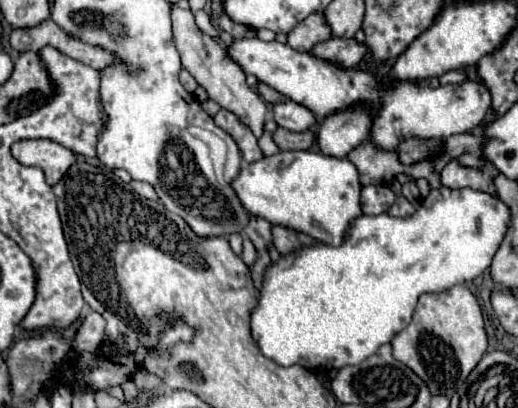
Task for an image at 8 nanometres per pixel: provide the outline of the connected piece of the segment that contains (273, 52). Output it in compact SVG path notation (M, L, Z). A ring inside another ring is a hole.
M258 37L234 39L232 45L226 47L226 55L246 75L254 75L258 81L270 85L288 99L302 103L318 117L326 117L332 111L346 107L346 103L354 103L354 99L370 99L370 95L378 91L374 75L364 71L338 71L338 67L330 67L330 63L318 63L318 59L310 59L308 53L294 51L278 41L266 43Z

